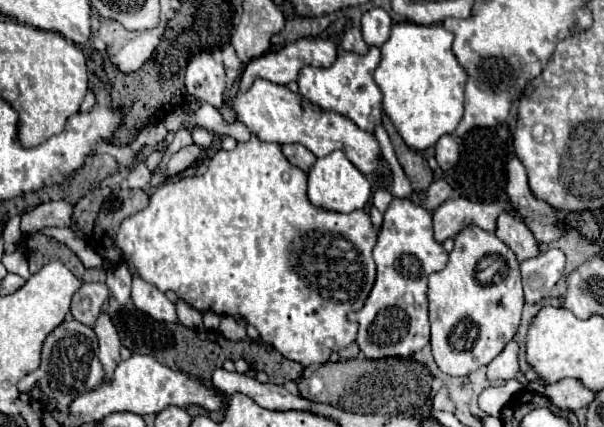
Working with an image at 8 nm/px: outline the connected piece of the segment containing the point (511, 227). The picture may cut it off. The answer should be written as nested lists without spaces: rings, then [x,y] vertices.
[[[501,212],[499,218],[497,218],[497,230],[495,230],[495,236],[505,242],[515,254],[517,254],[517,260],[523,262],[523,260],[529,260],[529,258],[535,258],[539,252],[537,252],[537,240],[533,238],[531,230],[523,224],[523,220],[511,216],[509,212]]]

